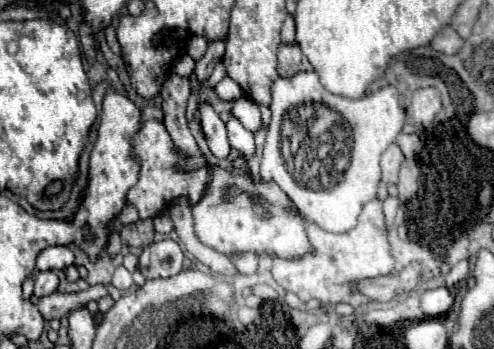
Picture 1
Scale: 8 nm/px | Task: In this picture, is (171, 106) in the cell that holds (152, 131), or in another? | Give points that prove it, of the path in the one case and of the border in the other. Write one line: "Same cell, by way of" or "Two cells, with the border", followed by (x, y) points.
Two cells, with the border (163, 121), (166, 130), (168, 130), (176, 145), (176, 150), (183, 153), (183, 159), (181, 159), (179, 167), (191, 170)

